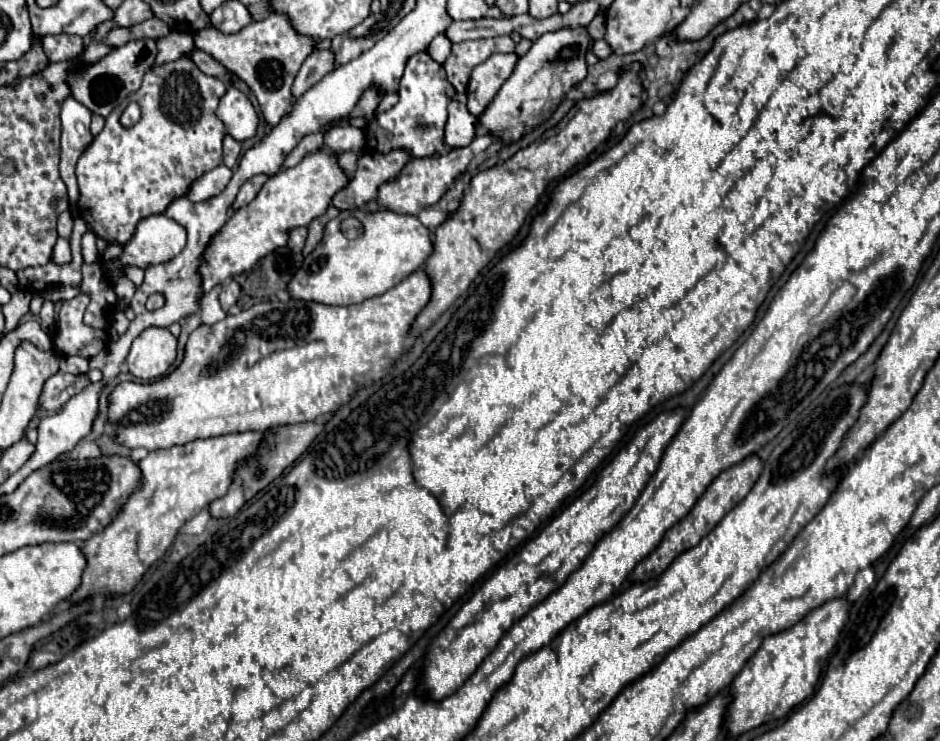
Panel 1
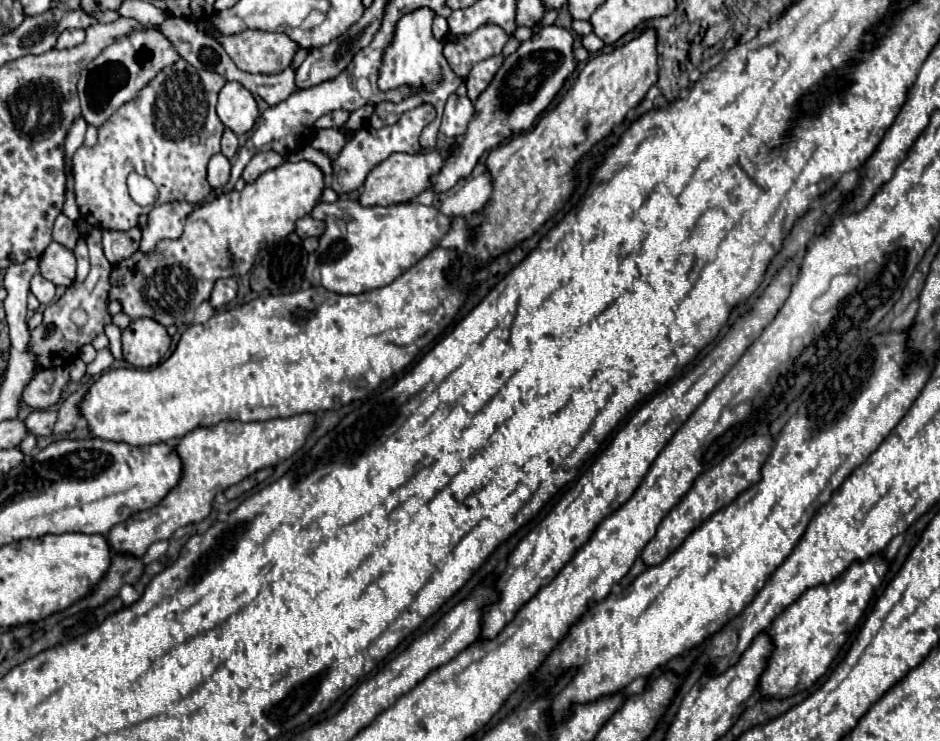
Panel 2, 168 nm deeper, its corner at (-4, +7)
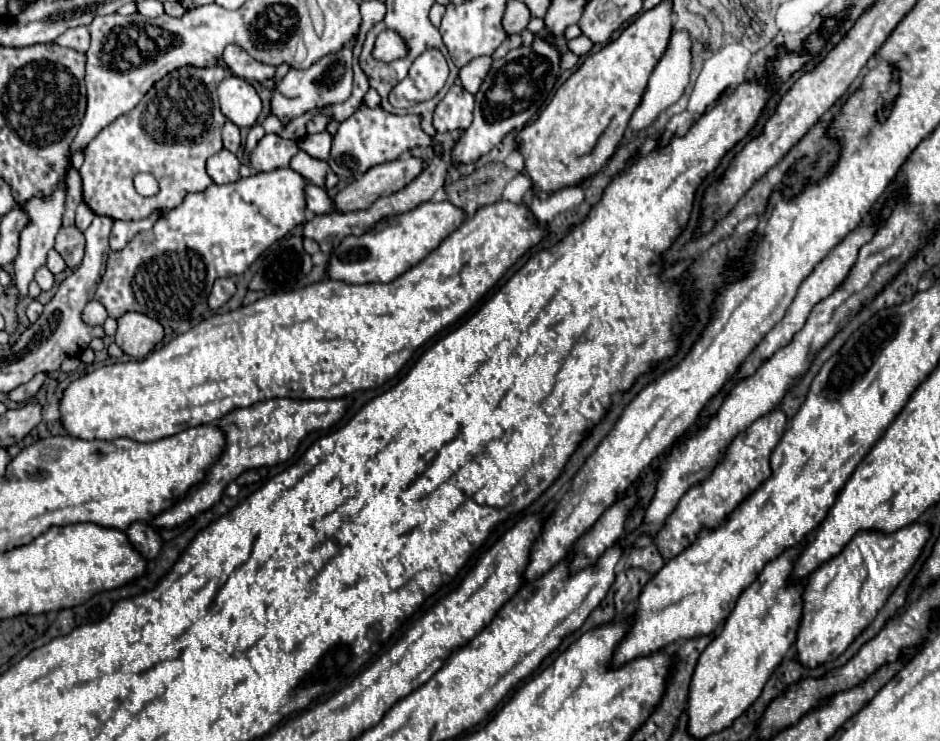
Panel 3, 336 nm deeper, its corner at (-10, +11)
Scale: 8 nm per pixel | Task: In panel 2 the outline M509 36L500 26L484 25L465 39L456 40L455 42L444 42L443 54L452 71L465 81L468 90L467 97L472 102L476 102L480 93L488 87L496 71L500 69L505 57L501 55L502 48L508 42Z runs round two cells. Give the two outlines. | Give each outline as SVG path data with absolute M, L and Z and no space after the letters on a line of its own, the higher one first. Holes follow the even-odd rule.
M484 25L465 39L444 42L443 54L452 71L465 80L474 65L488 57L500 55L508 38L500 26Z
M494 55L483 59L477 65L472 67L470 73L465 77L465 85L468 90L467 97L472 102L476 102L480 93L484 91L485 87L488 87L490 81L493 79L496 71L500 69L505 57L503 55Z

